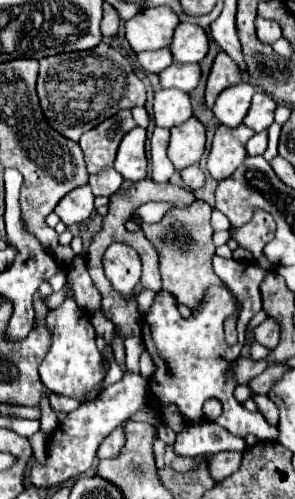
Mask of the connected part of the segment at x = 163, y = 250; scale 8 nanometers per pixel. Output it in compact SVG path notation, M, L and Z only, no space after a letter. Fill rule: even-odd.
M196 200L186 208L172 208L164 214L164 218L156 224L142 224L142 232L154 244L160 260L160 274L162 274L162 290L170 292L176 302L194 310L204 292L210 286L218 286L220 280L214 276L212 270L212 256L214 256L214 242L212 242L212 226L210 226L210 212L212 208Z

